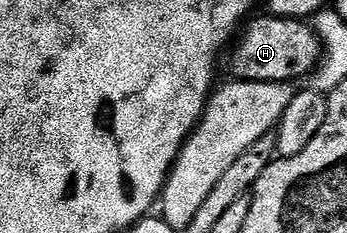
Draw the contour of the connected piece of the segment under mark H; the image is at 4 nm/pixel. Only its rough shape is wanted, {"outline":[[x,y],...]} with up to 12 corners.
{"outline":[[254,16],[228,50],[228,76],[308,78],[323,56],[305,19]]}

